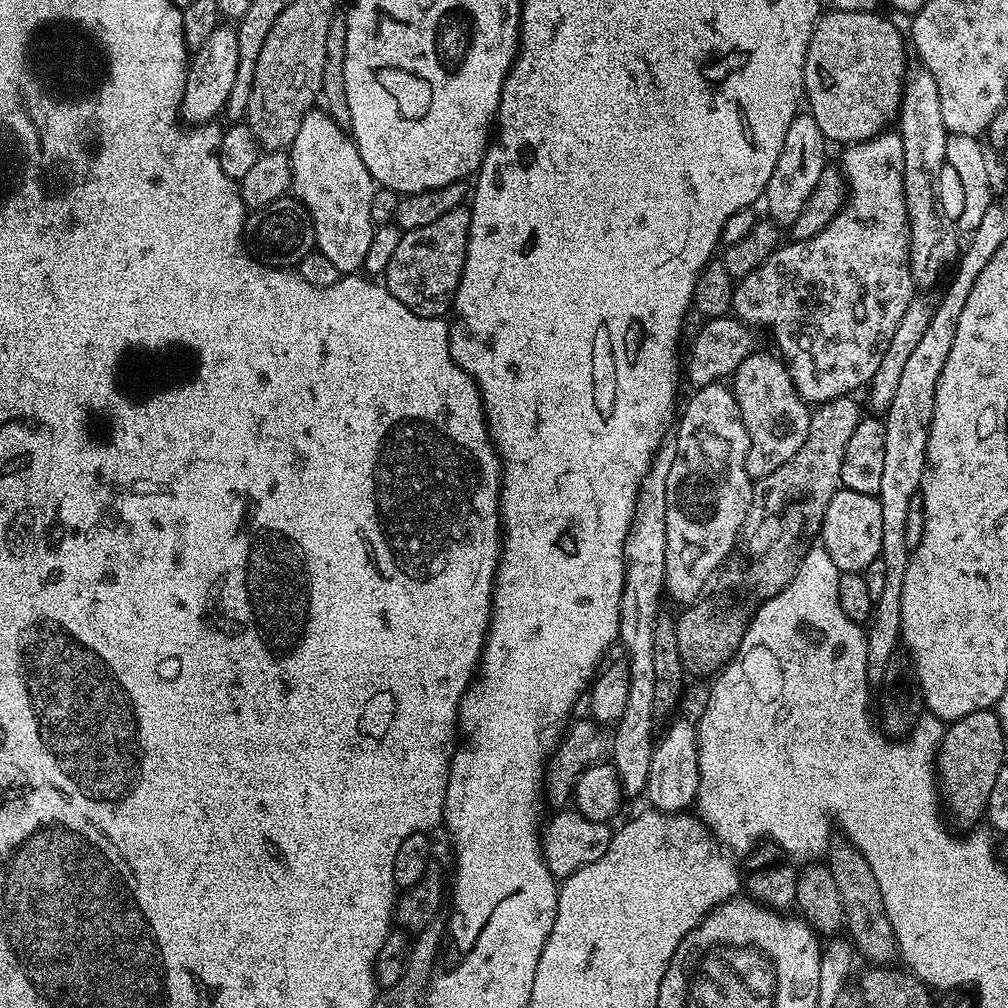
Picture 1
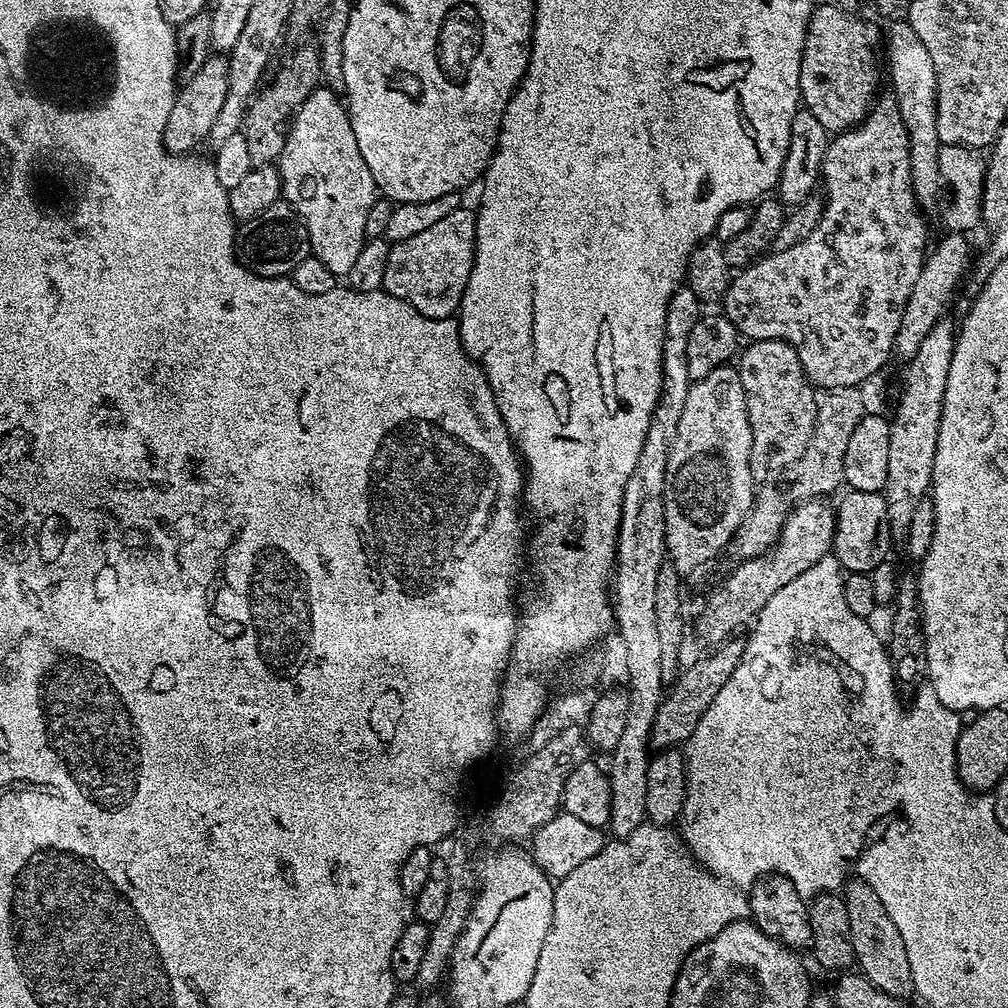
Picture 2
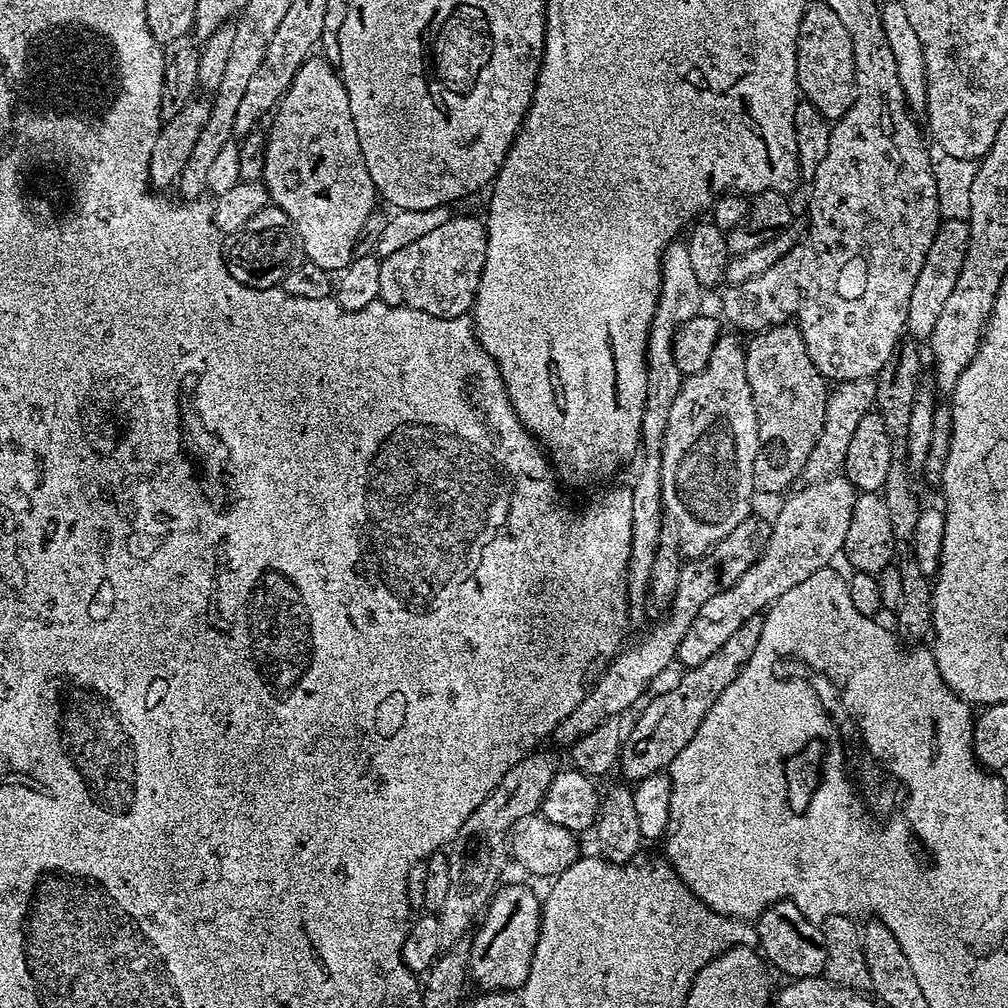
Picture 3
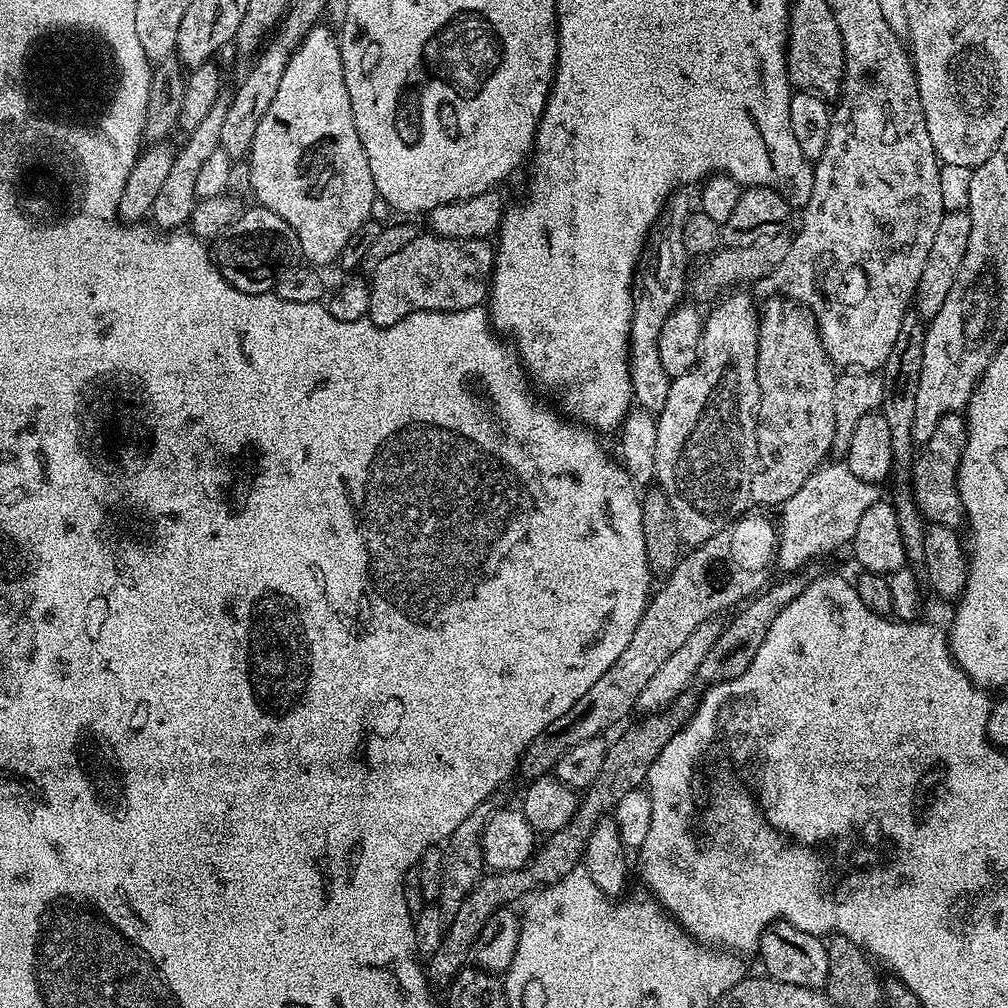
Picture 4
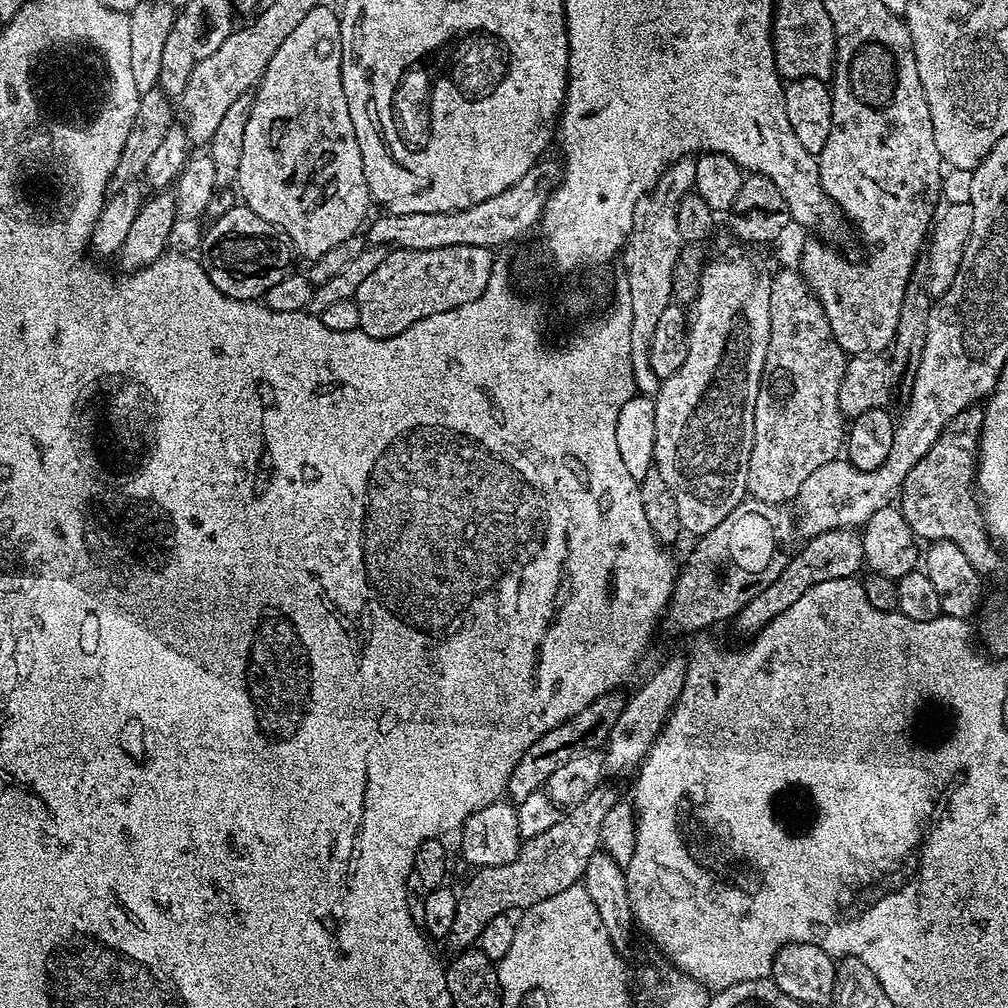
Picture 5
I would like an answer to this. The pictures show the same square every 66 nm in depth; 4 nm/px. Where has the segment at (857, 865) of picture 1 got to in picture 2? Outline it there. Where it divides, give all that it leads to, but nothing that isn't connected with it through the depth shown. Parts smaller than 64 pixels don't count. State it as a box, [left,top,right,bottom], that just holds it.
[842,879,914,998]

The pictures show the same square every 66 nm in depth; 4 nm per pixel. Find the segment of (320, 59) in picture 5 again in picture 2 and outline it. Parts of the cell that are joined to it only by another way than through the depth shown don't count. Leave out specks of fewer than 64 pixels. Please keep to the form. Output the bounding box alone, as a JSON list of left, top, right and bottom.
[278,86,378,278]

